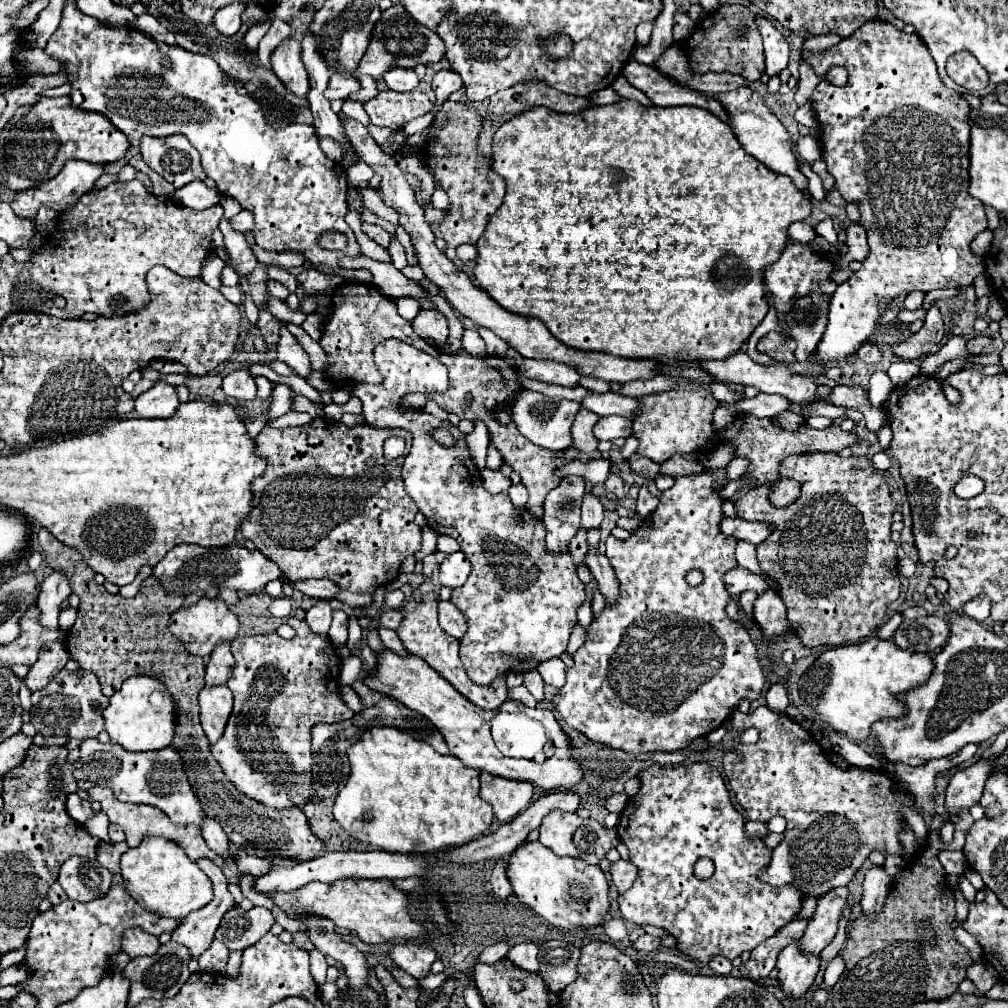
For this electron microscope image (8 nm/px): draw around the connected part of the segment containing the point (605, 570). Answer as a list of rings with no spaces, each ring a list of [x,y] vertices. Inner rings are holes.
[[[590,547],[588,553],[586,553],[586,561],[584,563],[590,567],[594,579],[598,581],[598,589],[604,595],[606,605],[610,605],[610,607],[616,605],[618,599],[620,599],[620,587],[618,587],[618,579],[614,575],[614,569],[606,561],[606,555],[600,553],[598,549]]]

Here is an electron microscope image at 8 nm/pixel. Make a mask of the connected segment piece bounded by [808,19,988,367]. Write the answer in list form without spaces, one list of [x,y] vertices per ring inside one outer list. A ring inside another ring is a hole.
[[[874,19],[874,21],[868,21],[866,25],[862,25],[854,37],[848,37],[848,39],[842,39],[840,43],[836,43],[834,47],[822,51],[822,53],[812,53],[808,57],[808,63],[814,67],[814,73],[820,77],[820,83],[818,87],[814,89],[812,93],[812,109],[816,113],[816,119],[820,121],[818,123],[818,143],[820,143],[820,151],[822,151],[822,159],[826,161],[826,167],[828,171],[832,173],[832,177],[836,179],[836,189],[840,191],[840,195],[846,199],[846,201],[854,201],[860,205],[860,213],[862,213],[862,227],[866,229],[868,233],[868,247],[870,247],[870,253],[866,257],[866,261],[862,261],[862,267],[852,273],[852,277],[842,283],[836,293],[832,295],[832,303],[830,303],[830,313],[828,313],[828,327],[826,327],[826,333],[822,337],[822,341],[818,343],[816,351],[812,353],[814,361],[818,367],[826,365],[826,363],[832,363],[832,361],[846,361],[850,359],[852,355],[858,353],[858,349],[864,345],[864,341],[878,329],[880,321],[882,321],[882,315],[886,311],[890,311],[894,307],[894,303],[898,301],[898,297],[910,293],[912,289],[922,289],[924,293],[928,293],[930,289],[944,289],[944,287],[958,287],[958,285],[972,285],[972,281],[976,279],[976,275],[984,273],[986,265],[984,265],[984,259],[982,257],[976,257],[970,249],[970,243],[972,239],[988,229],[988,219],[986,219],[986,205],[978,199],[974,199],[970,193],[968,193],[968,185],[970,185],[970,175],[968,175],[968,167],[970,167],[970,111],[972,107],[968,105],[968,101],[962,97],[962,93],[958,91],[952,91],[952,89],[946,89],[946,85],[942,85],[940,77],[938,77],[938,69],[936,69],[936,63],[932,61],[932,55],[930,51],[926,49],[926,45],[920,41],[920,37],[916,33],[912,35],[906,35],[904,31],[896,29],[892,23],[888,21],[880,21],[880,19]],[[834,65],[840,65],[840,67],[846,67],[848,71],[848,83],[844,87],[836,87],[832,85],[828,79],[826,79],[826,73],[830,67]]]

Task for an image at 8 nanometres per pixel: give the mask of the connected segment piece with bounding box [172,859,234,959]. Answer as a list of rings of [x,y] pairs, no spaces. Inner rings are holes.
[[[198,859],[196,863],[210,877],[214,885],[214,897],[206,907],[190,913],[190,917],[184,917],[180,927],[172,933],[174,941],[188,947],[192,959],[198,959],[210,947],[210,943],[214,941],[214,933],[220,925],[220,919],[228,909],[234,907],[234,897],[226,889],[228,881],[222,875],[220,867],[210,859]]]

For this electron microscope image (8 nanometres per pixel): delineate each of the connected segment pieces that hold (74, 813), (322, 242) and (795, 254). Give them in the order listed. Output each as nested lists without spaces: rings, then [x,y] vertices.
[[[70,793],[70,795],[66,797],[66,811],[68,811],[68,815],[70,815],[74,821],[78,821],[80,825],[92,815],[90,801],[80,799],[76,793]]]
[[[326,231],[318,237],[318,245],[329,250],[343,250],[348,247],[348,237],[340,231]]]
[[[790,241],[786,245],[786,249],[782,251],[780,259],[776,263],[772,263],[770,267],[766,267],[764,281],[766,281],[768,289],[770,289],[770,293],[774,295],[774,305],[776,305],[780,321],[782,321],[782,315],[790,309],[790,303],[792,303],[794,297],[806,295],[806,293],[810,293],[810,289],[818,289],[818,287],[826,287],[826,293],[830,293],[830,295],[834,293],[836,285],[828,277],[830,271],[832,271],[832,263],[823,254],[812,253],[806,245]]]

